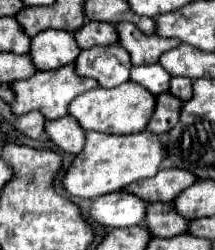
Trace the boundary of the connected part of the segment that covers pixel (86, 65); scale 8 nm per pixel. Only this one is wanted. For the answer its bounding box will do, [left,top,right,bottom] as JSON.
[77,44,131,88]

